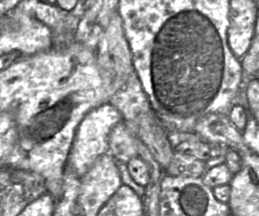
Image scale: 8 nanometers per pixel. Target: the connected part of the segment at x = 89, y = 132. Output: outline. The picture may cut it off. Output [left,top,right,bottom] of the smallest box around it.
[67,104,122,178]

